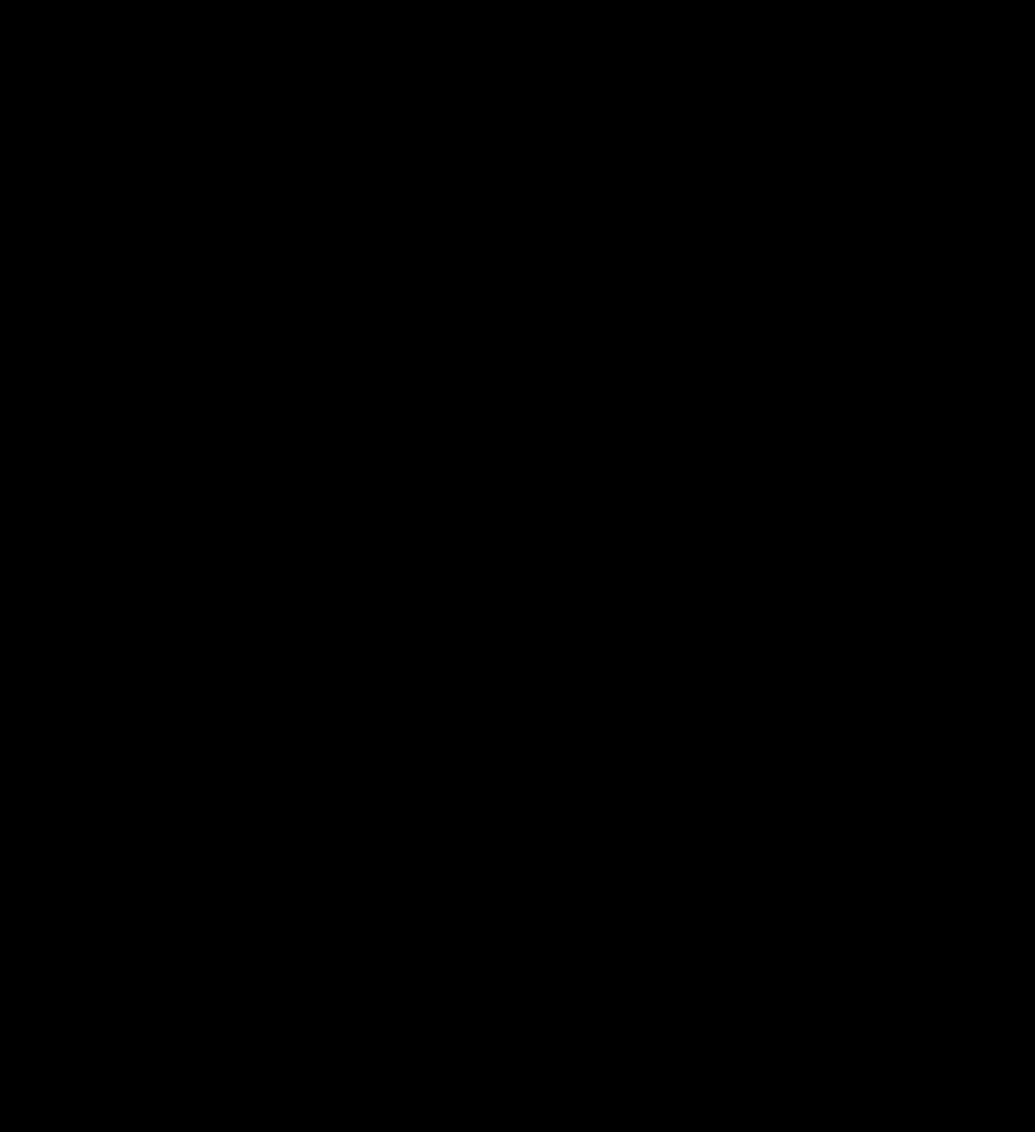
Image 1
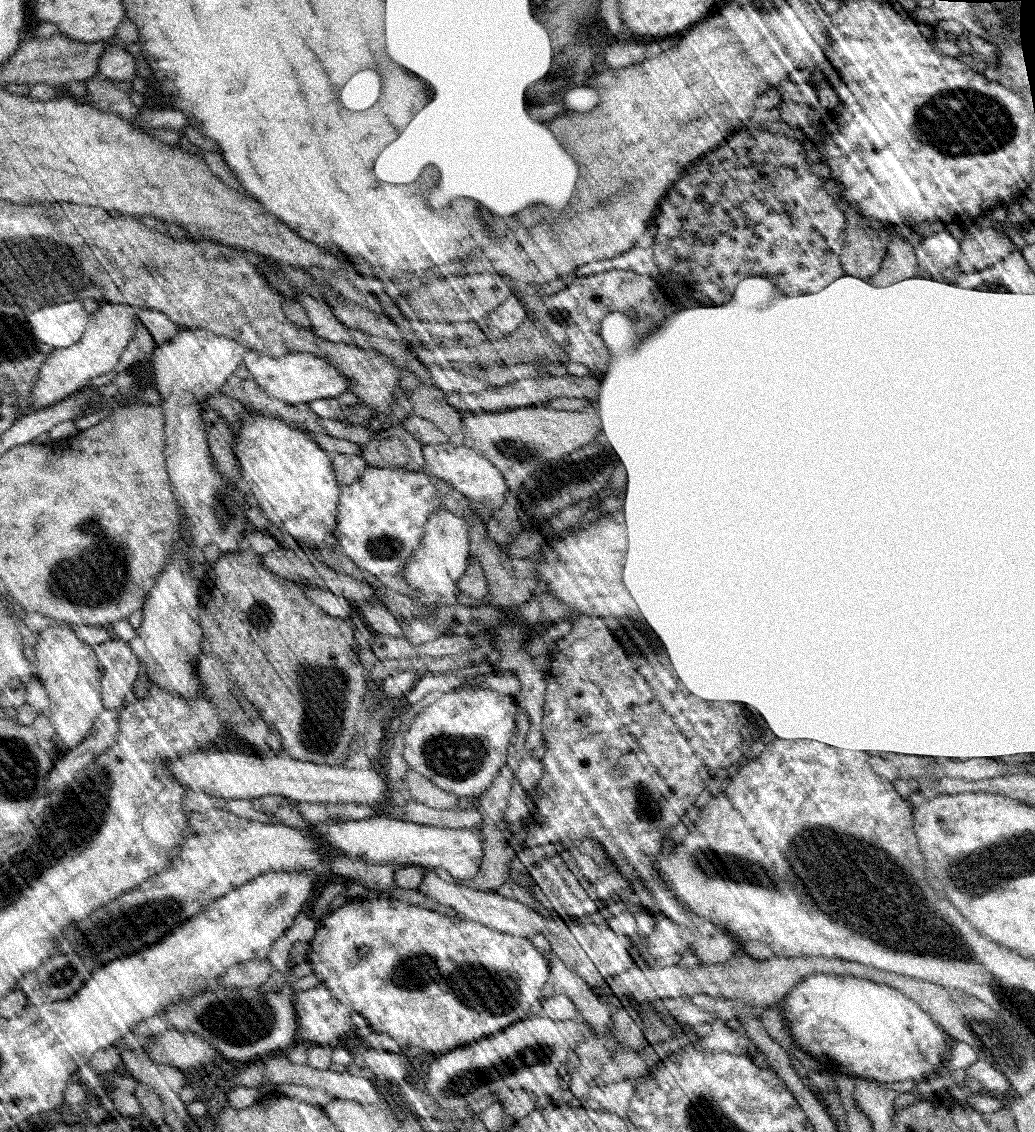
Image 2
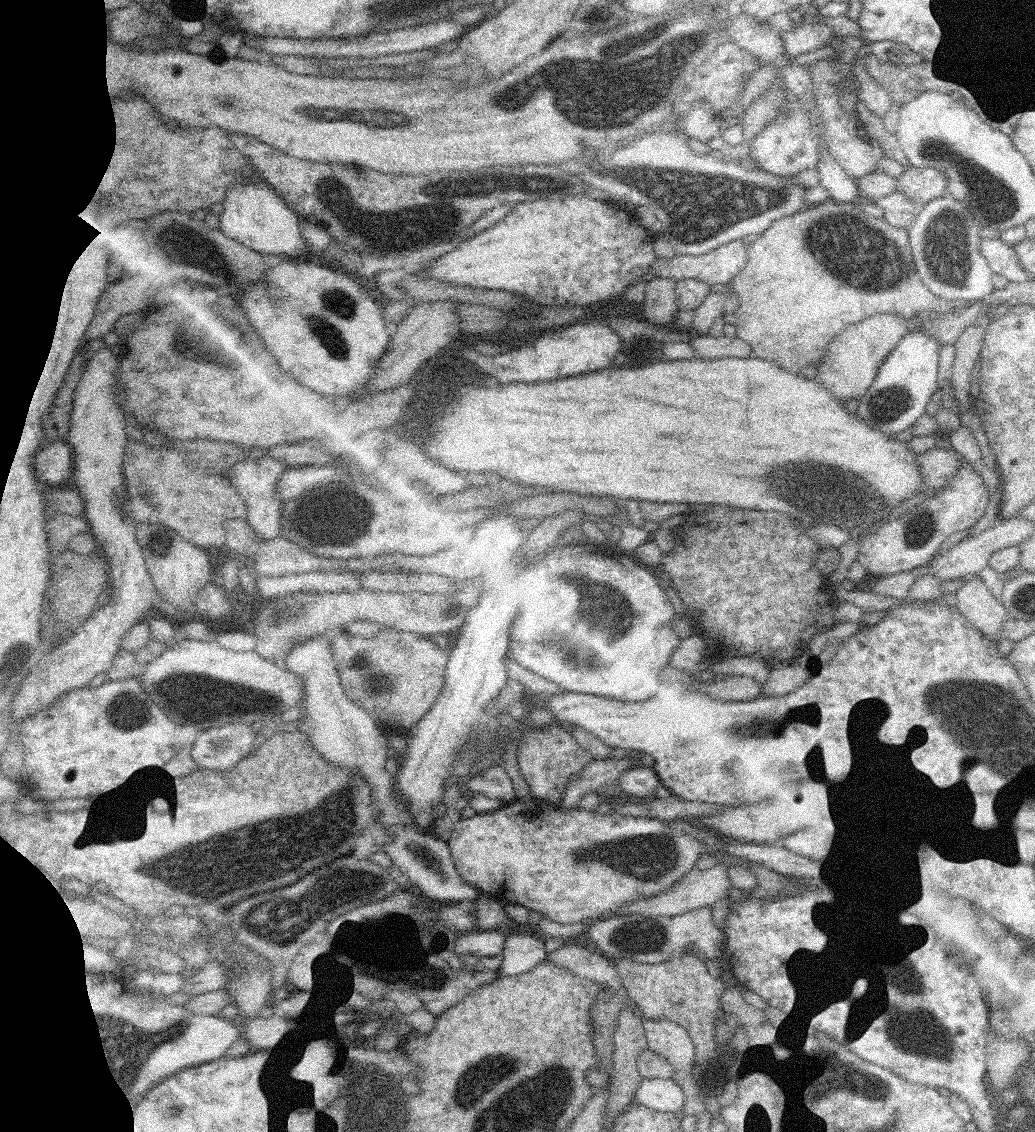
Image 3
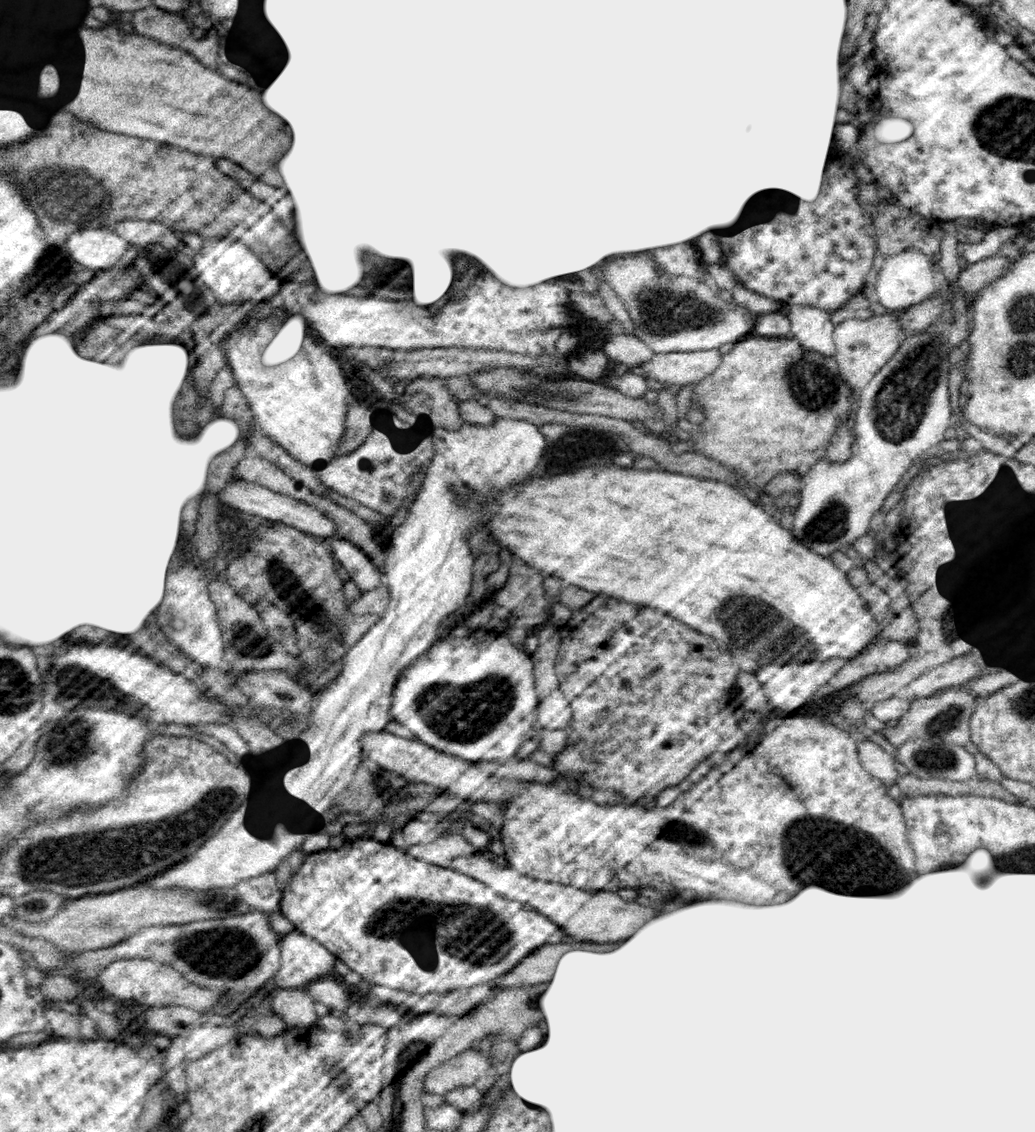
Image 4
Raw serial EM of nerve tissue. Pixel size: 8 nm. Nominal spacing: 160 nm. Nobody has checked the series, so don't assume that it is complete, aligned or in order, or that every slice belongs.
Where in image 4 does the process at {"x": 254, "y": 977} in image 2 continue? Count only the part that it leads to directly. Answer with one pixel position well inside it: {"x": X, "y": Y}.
{"x": 100, "y": 921}

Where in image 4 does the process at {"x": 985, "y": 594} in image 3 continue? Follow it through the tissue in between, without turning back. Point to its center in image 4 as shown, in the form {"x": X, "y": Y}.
{"x": 879, "y": 764}

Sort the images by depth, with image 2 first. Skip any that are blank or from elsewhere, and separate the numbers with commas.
2, 4, 3

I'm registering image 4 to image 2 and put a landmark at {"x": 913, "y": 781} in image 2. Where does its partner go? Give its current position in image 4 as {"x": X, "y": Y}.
{"x": 907, "y": 785}

